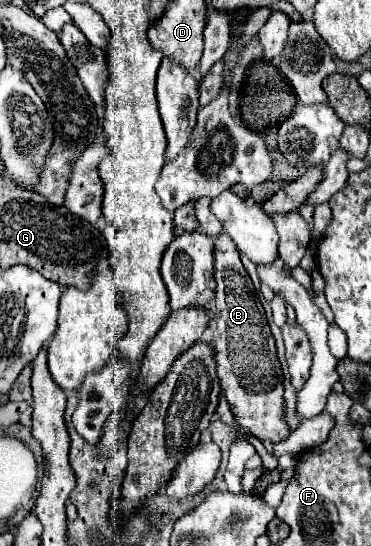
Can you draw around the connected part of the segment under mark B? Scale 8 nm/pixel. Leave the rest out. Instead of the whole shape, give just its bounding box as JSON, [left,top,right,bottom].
[209,233,289,441]

